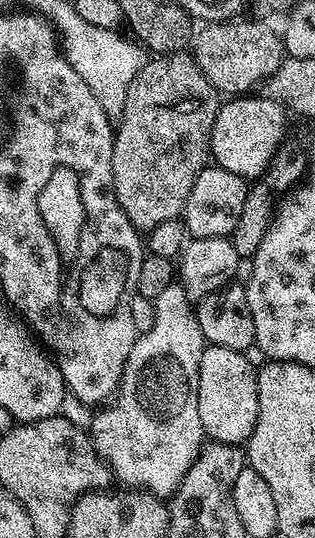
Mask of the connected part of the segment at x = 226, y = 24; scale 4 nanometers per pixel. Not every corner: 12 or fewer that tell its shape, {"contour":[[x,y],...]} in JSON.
{"contour":[[207,22],[192,57],[215,90],[238,96],[284,57],[262,22]]}

